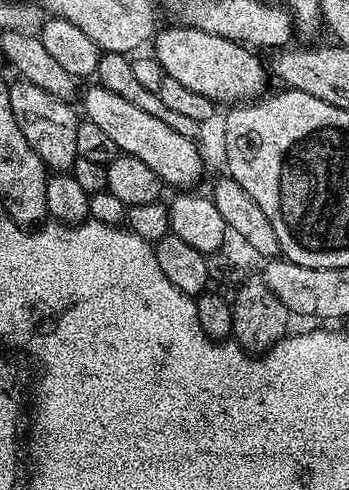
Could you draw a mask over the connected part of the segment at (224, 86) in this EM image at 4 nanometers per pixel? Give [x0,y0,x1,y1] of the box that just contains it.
[152,26,267,104]

